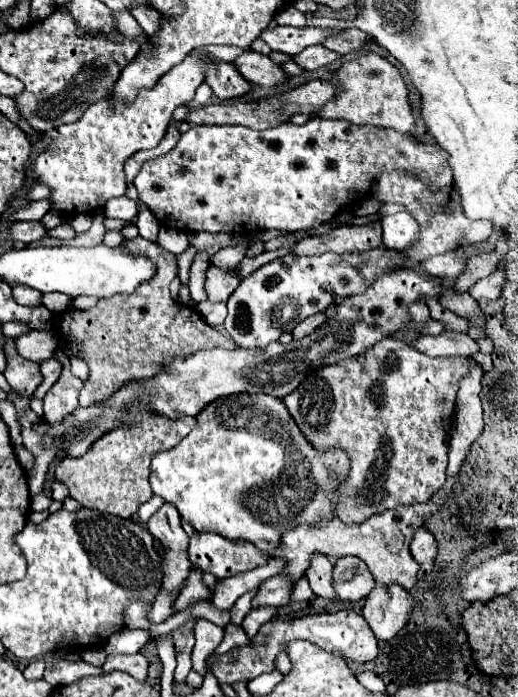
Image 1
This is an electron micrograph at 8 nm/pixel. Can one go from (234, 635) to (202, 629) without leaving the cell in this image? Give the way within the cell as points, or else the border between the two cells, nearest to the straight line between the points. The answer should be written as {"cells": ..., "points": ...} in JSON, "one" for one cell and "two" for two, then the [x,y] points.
{"cells":"two","points":[[214,654],[215,649],[217,649],[217,647],[219,647],[219,645],[223,642],[224,629]]}

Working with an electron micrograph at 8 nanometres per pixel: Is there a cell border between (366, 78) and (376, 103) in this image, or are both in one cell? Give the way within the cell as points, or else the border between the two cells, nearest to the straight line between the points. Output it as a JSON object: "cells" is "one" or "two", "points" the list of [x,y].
{"cells":"one","points":[[375,91]]}

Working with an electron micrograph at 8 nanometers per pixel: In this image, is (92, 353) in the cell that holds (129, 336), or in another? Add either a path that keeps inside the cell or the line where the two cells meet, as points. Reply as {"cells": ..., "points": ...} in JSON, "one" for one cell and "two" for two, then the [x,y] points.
{"cells":"one","points":[[108,337],[99,352]]}

